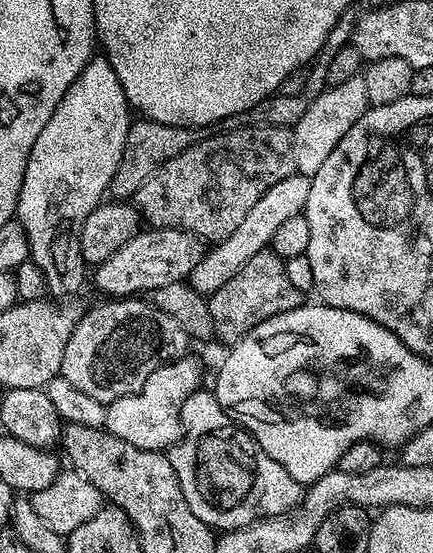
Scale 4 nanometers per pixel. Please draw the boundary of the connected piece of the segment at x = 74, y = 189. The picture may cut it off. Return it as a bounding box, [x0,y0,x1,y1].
[16,56,131,297]

